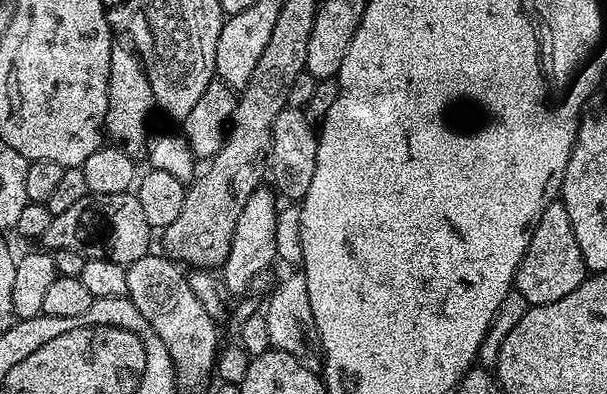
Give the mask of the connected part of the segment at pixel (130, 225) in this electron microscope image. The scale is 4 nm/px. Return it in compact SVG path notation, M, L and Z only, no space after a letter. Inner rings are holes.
M89 192L82 196L66 212L54 214L50 226L46 228L42 242L49 251L73 250L82 252L87 260L90 258L109 258L127 267L134 260L142 260L153 249L152 234L154 227L146 224L142 204L134 192L126 194L94 194Z

